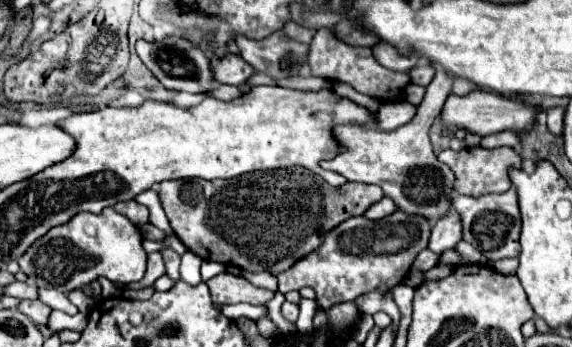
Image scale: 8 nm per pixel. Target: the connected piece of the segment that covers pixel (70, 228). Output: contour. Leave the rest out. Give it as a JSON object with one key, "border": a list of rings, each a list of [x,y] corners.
{"border":[[[112,207],[98,215],[76,213],[72,221],[52,229],[40,237],[20,259],[20,269],[38,285],[46,289],[58,289],[70,293],[92,283],[96,277],[106,277],[112,283],[128,285],[140,281],[146,275],[146,251],[142,249],[142,237],[134,223]]]}

